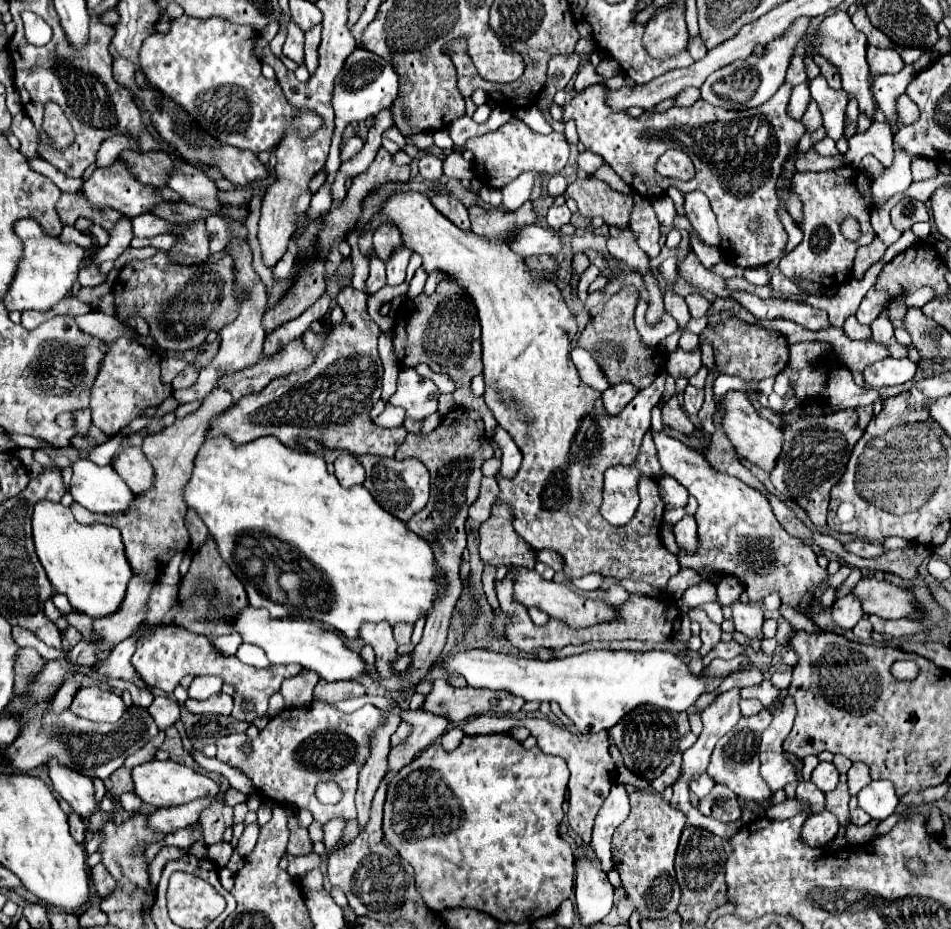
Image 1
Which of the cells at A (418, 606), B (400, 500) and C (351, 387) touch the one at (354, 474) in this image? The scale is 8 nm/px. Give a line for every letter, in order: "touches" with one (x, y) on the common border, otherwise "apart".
A: touches (344, 486)
B: touches (361, 466)
C: touches (350, 453)

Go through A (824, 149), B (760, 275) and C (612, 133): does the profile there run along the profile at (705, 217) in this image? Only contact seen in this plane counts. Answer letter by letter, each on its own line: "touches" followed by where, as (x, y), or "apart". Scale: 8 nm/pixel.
A: apart
B: apart
C: touches (711, 210)

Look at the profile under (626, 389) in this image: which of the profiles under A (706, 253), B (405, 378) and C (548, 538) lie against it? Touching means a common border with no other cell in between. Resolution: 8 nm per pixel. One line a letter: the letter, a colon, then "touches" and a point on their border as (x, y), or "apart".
A: apart
B: apart
C: touches (621, 411)

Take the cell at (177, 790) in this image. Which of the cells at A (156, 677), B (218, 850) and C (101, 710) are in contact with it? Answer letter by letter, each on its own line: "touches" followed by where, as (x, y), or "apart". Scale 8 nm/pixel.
A: apart
B: apart
C: apart

